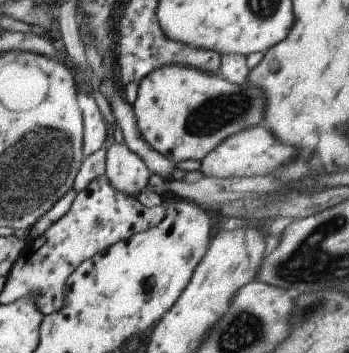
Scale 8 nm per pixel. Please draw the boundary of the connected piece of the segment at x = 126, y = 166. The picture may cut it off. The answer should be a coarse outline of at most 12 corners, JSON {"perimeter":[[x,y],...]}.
{"perimeter":[[122,145],[107,150],[105,175],[117,191],[136,197],[153,172]]}

